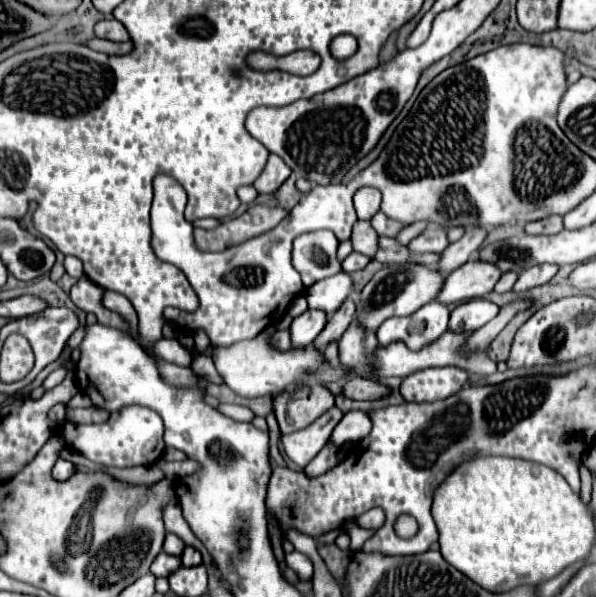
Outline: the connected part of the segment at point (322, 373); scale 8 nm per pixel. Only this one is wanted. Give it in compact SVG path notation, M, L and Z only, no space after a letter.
M274 327L264 329L252 341L240 341L230 347L214 347L210 349L210 357L214 359L218 375L224 383L242 397L262 397L266 393L278 393L282 389L290 389L294 385L310 385L310 383L332 383L336 379L350 379L352 375L342 367L332 367L330 363L322 361L322 353L314 349L290 349L290 351L276 351L268 345L268 331Z

